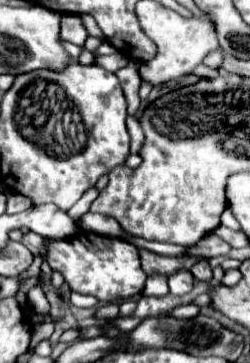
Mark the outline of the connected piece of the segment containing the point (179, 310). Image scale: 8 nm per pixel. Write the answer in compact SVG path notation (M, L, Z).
M182 304L172 310L174 318L196 318L200 314L200 306L196 304Z

